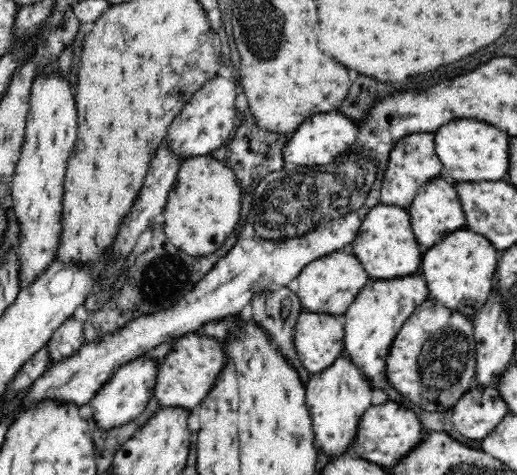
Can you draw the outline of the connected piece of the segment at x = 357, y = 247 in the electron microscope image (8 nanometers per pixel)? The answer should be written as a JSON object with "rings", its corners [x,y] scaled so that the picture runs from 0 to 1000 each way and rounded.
{"rings":[[[731,429],[718,438],[694,476],[691,501],[673,520],[673,526],[698,547],[702,564],[718,589],[776,585],[783,577],[803,577],[810,568],[810,509],[799,497],[791,451],[772,434],[745,434]]]}

